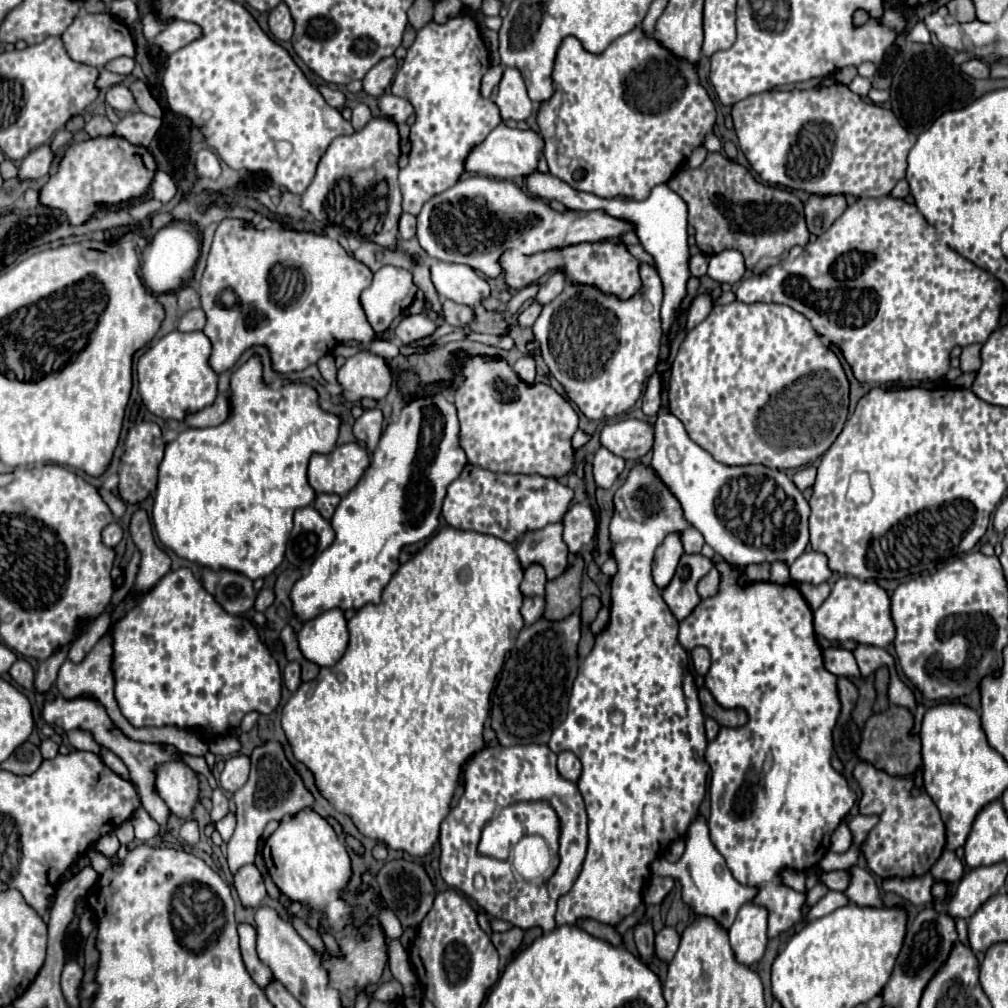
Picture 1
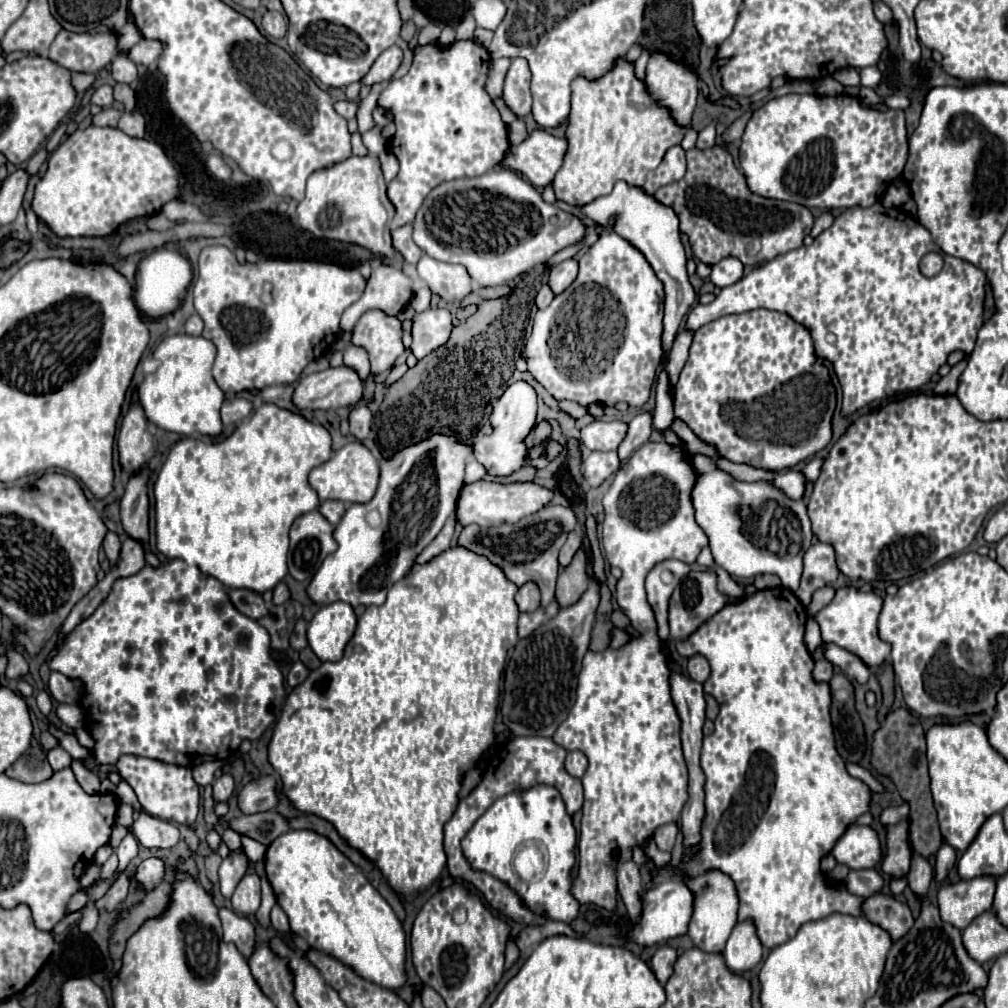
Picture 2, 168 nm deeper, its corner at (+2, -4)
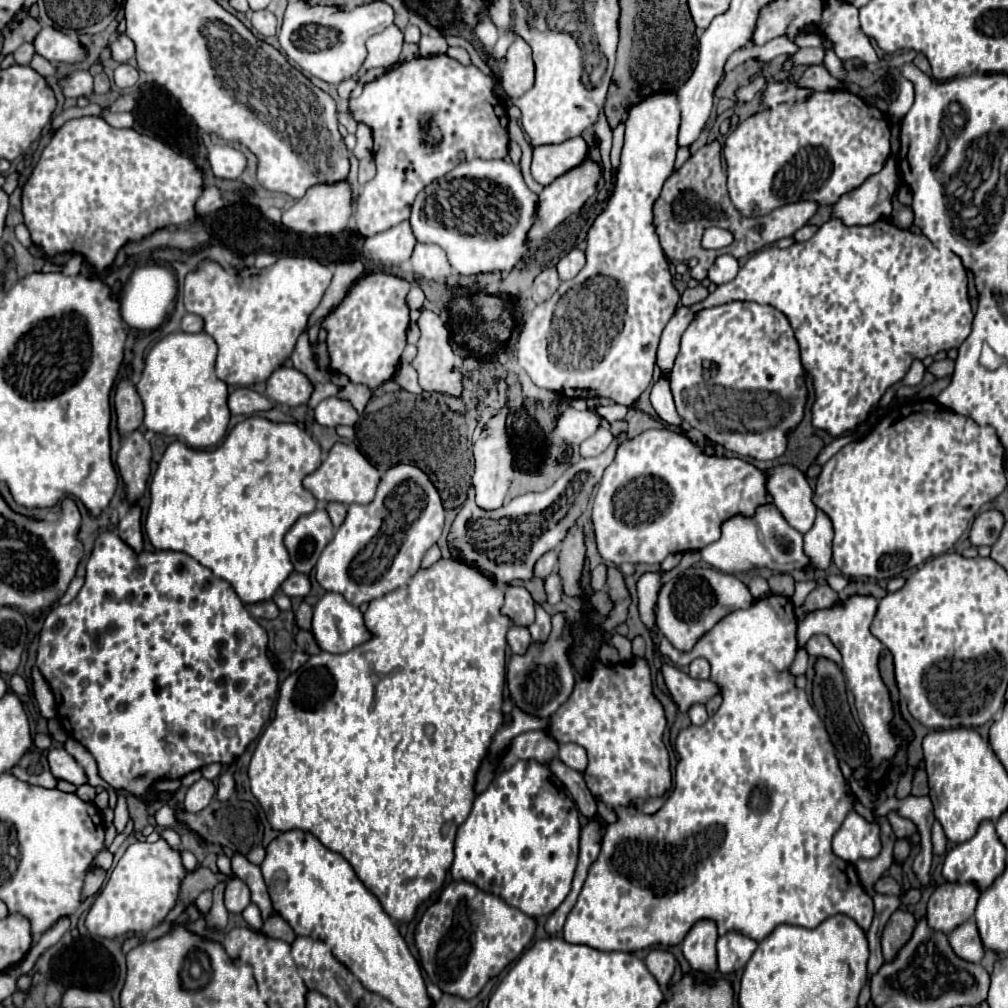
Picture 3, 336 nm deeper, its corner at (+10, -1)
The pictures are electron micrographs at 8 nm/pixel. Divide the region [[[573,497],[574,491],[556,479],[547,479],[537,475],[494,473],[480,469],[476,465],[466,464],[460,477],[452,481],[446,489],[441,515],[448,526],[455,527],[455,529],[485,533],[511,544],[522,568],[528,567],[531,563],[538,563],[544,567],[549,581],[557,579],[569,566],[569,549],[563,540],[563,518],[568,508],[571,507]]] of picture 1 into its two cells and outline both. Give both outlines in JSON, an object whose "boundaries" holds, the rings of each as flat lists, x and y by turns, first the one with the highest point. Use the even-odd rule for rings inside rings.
{"boundaries":[[[466,464,460,477,446,489,441,515,448,526,455,529,485,533,511,544,527,531,537,531,546,525,563,522,573,497,574,491,556,479,494,473]],[[563,522,546,525,537,531,527,531,511,546,522,568,538,563,544,567,548,581,557,579,569,566,569,549,563,540]]]}

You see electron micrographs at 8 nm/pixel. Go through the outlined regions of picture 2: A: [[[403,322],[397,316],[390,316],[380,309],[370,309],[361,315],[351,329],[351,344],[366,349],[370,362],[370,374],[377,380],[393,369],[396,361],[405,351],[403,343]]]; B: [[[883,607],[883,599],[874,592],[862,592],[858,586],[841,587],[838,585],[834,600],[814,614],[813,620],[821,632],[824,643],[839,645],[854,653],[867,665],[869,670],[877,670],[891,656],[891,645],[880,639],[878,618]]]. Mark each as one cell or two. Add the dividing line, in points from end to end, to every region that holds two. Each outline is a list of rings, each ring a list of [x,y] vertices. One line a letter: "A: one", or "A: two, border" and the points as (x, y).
A: one
B: one

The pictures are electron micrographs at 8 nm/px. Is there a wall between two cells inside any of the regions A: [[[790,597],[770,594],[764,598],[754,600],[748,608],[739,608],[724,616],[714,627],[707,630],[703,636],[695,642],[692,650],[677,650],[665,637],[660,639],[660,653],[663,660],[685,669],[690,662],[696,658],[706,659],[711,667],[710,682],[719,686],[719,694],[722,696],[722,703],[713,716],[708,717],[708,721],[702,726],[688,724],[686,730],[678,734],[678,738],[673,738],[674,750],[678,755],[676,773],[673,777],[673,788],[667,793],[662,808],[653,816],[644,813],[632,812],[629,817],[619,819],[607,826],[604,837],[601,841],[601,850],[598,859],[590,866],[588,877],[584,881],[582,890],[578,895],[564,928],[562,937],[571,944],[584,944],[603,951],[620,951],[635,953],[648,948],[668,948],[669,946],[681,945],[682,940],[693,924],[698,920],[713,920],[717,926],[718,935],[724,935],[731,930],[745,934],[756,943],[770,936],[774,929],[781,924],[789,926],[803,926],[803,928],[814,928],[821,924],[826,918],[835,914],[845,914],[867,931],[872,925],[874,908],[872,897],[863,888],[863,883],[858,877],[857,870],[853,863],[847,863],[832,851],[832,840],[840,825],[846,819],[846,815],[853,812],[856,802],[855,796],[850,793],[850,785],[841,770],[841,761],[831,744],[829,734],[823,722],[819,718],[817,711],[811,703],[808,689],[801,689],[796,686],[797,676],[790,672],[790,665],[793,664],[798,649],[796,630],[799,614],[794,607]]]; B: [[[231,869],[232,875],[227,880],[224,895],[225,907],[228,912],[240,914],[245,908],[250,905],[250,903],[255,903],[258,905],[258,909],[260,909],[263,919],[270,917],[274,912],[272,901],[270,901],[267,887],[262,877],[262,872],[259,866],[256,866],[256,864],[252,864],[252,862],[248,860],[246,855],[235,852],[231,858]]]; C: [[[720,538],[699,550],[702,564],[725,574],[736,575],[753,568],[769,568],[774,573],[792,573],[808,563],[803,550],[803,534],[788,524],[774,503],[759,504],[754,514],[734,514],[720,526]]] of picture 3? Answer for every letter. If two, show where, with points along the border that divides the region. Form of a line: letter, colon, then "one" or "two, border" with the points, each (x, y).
A: one
B: two, border (232, 875), (239, 877), (247, 885), (251, 902)
C: one

